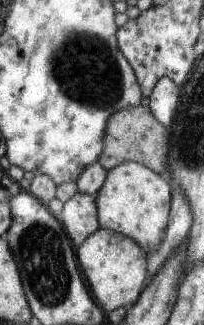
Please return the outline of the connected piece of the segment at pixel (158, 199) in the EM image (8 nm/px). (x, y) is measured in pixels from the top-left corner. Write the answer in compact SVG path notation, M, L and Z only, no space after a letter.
M125 161L107 171L106 181L95 195L101 227L130 236L147 254L160 247L172 204L171 184L161 173L155 174L153 169L135 161Z

